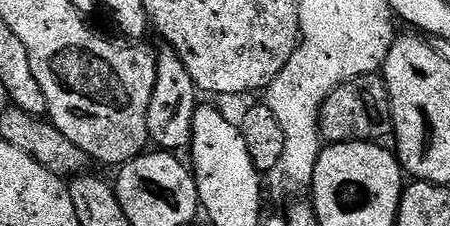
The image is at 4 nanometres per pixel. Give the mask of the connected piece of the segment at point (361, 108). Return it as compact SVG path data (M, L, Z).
M380 73L359 76L339 84L327 96L319 116L319 128L326 143L334 142L375 142L389 138L393 132L393 113L387 84Z

